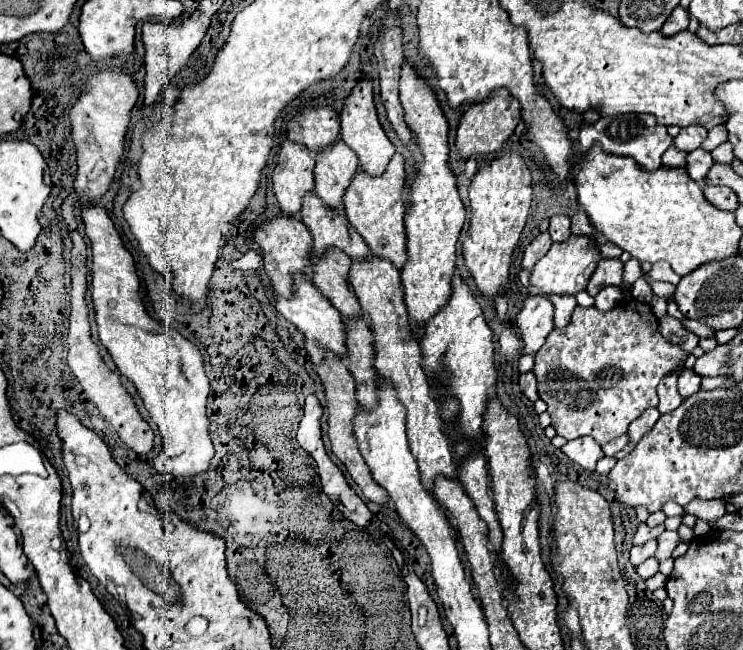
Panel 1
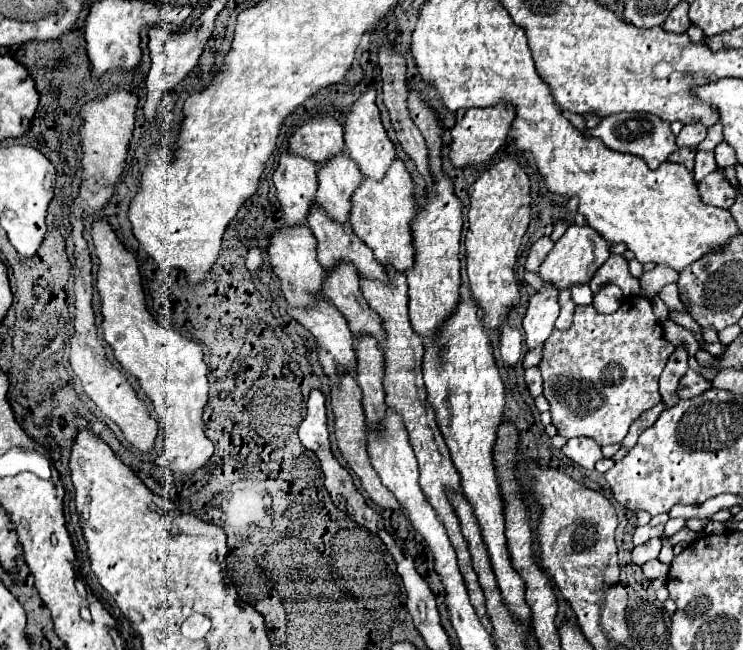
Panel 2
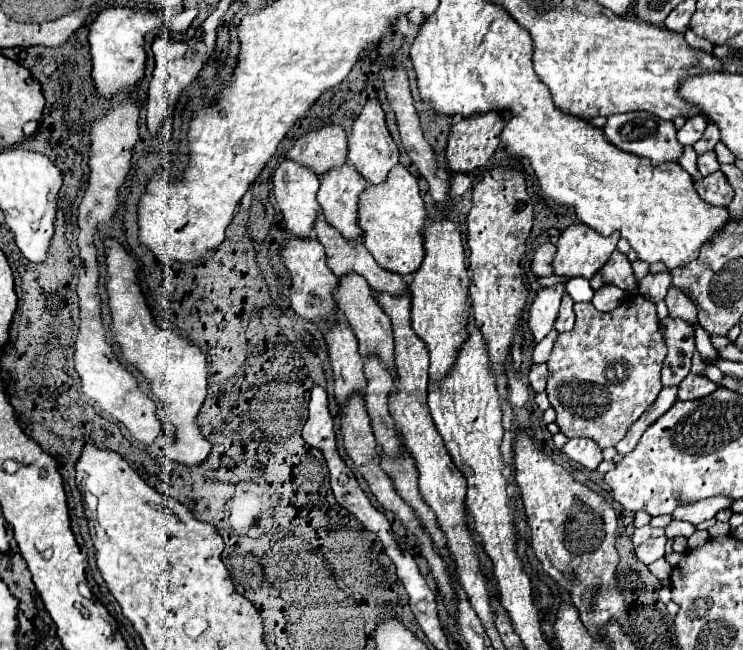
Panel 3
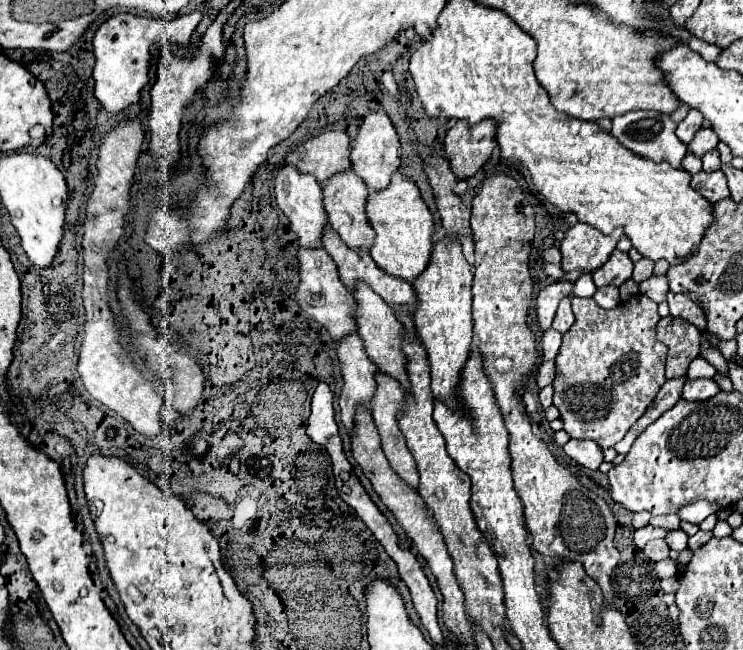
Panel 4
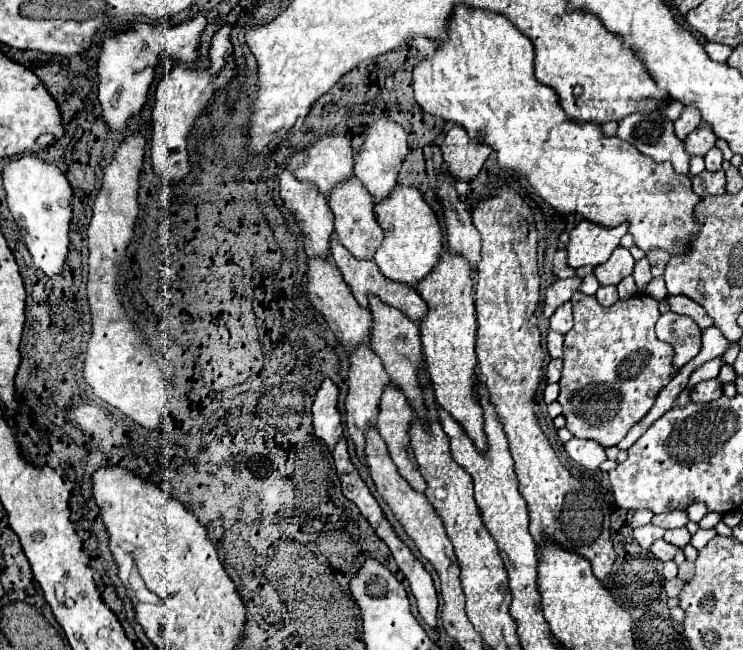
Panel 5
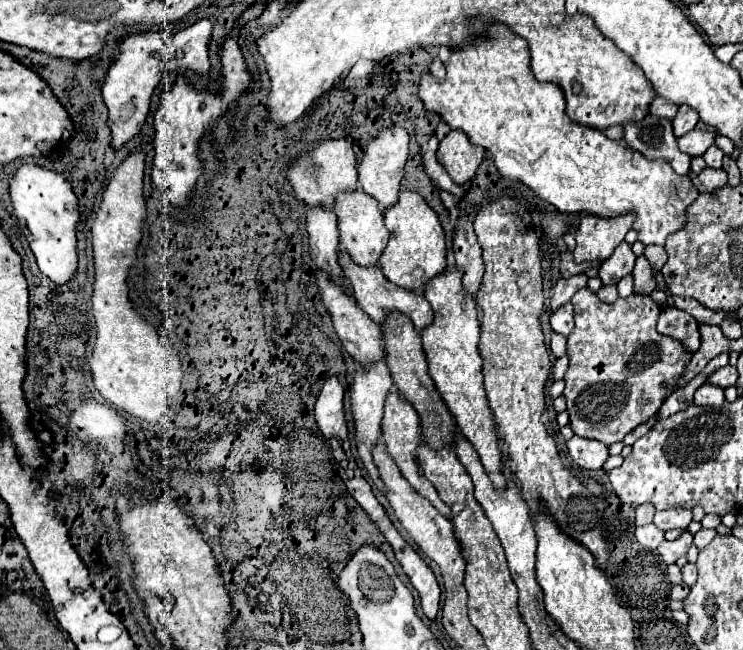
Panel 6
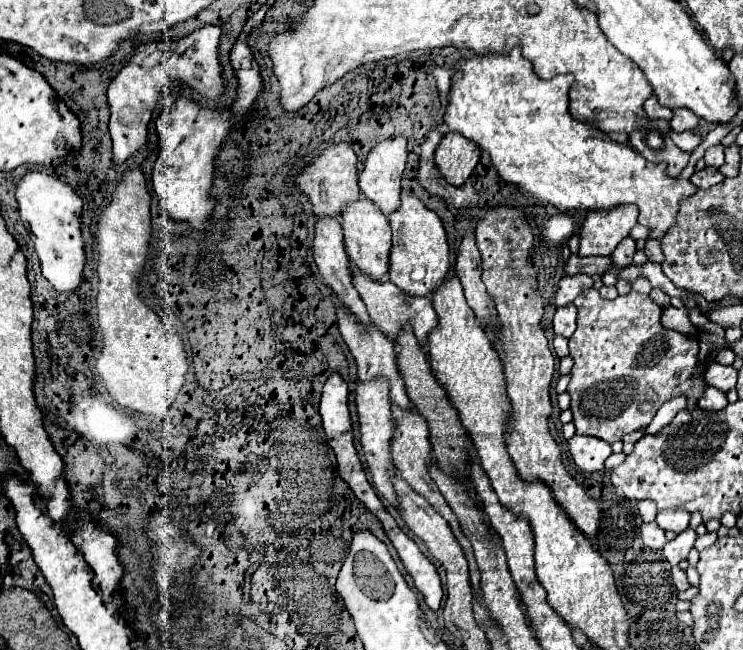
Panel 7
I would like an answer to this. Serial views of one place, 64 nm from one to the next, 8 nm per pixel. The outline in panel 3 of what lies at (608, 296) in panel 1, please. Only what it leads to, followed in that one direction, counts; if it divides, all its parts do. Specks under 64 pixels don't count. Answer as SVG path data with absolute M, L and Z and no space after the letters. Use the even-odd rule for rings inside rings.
M608 284L608 286L600 288L600 290L596 290L596 294L594 294L594 298L592 298L592 304L594 304L600 312L610 312L610 310L614 310L614 308L620 304L622 294L624 294L624 292L622 292L620 288L614 288L612 284Z

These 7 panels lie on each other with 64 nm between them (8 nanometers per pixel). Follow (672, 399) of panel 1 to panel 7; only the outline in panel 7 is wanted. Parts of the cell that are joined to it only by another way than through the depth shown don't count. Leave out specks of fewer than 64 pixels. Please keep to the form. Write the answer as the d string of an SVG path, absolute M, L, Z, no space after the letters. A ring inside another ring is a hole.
M666 308L664 314L662 314L662 324L666 328L672 328L672 330L680 330L680 332L688 332L688 334L698 334L698 330L692 326L692 322L688 320L688 312L686 310L678 310L678 308Z

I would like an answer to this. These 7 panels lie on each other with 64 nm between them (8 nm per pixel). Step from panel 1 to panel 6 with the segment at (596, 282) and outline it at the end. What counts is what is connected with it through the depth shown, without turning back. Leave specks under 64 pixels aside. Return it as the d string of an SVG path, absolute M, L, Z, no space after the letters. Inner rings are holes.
M622 242L620 246L616 246L614 254L608 260L604 260L598 270L603 285L616 285L618 280L628 276L632 272L634 260L636 260L636 256L628 242Z

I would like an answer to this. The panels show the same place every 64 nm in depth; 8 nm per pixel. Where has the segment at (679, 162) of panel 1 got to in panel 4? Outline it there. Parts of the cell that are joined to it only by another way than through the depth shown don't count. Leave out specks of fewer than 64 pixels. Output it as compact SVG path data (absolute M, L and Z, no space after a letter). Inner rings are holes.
M688 152L686 158L684 158L684 162L682 162L682 168L688 170L690 174L696 174L696 172L702 170L702 160L698 156L694 156L692 152Z

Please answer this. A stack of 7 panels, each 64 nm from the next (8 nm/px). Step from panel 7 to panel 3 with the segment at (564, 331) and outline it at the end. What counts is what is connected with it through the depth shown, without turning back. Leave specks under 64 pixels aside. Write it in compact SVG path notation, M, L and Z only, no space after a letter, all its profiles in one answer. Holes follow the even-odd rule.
M564 294L564 298L562 298L562 306L560 306L560 314L558 314L558 318L556 318L556 322L554 322L554 328L558 330L558 332L568 332L568 330L572 330L572 326L574 326L574 310L572 310L572 298L568 296L568 294Z

